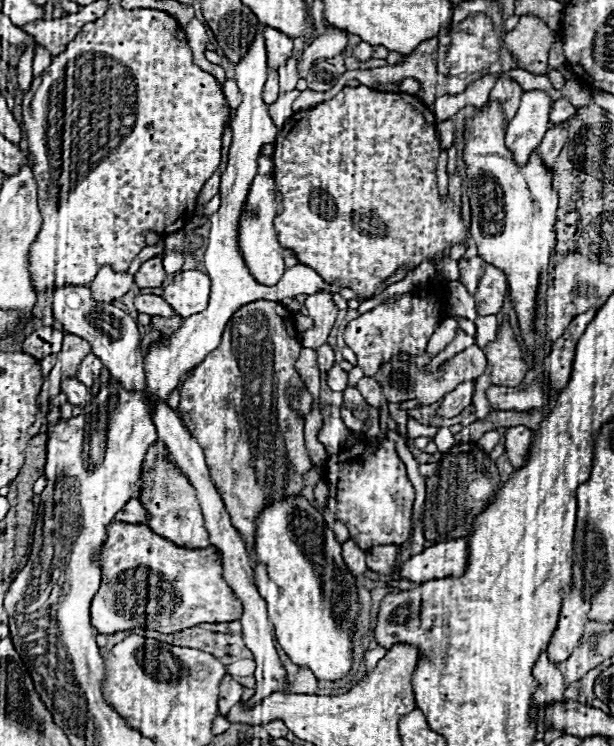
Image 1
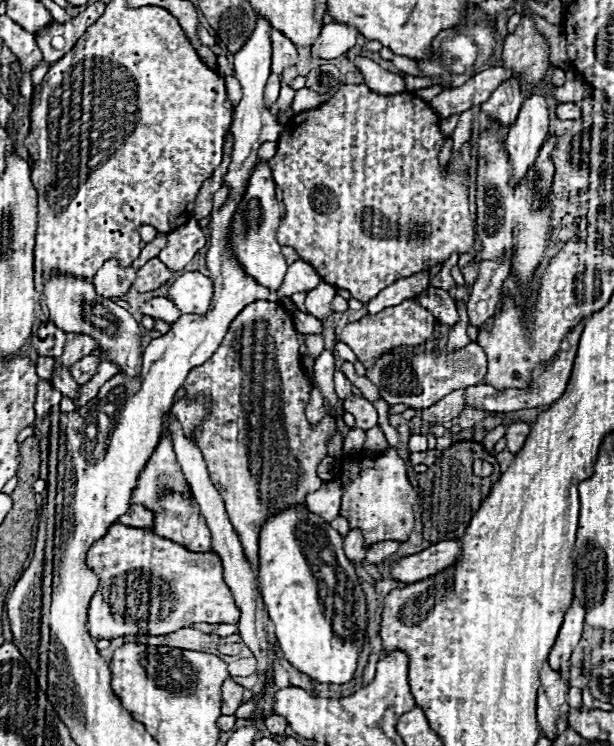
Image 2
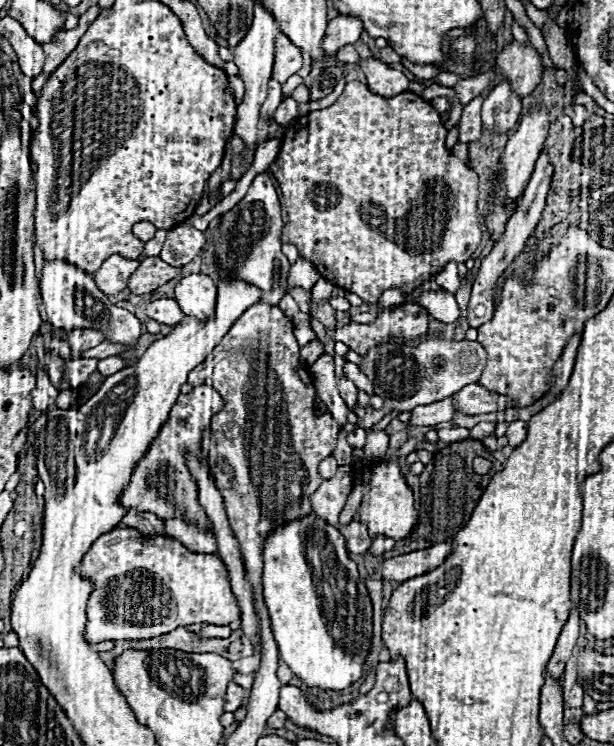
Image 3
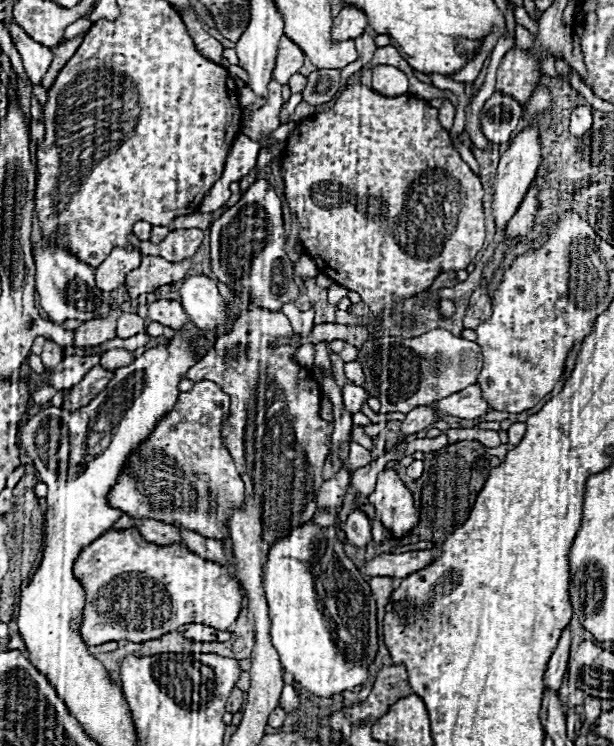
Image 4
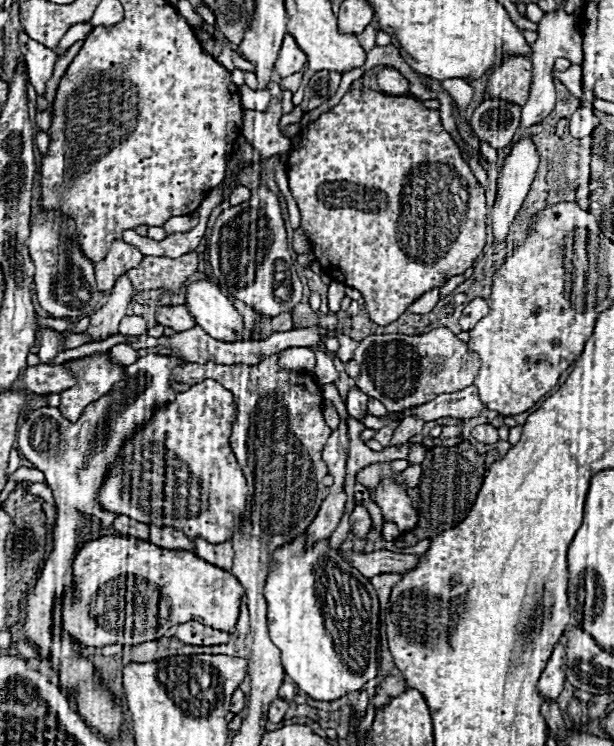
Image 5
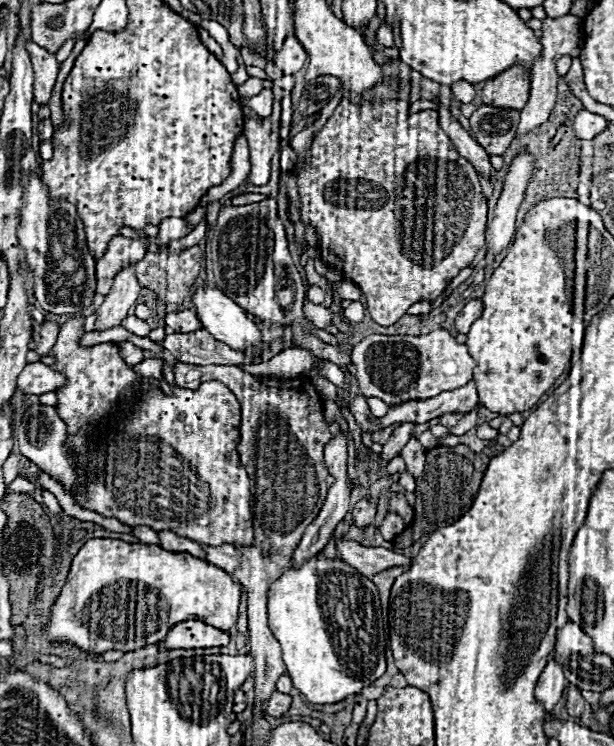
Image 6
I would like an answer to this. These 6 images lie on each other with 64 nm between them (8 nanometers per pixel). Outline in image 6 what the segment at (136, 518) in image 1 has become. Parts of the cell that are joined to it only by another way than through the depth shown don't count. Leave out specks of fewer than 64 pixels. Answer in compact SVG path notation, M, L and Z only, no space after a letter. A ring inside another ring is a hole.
M160 530L158 538L160 538L160 546L164 550L170 550L170 552L188 552L188 554L192 554L196 558L204 558L204 552L202 552L200 544L196 544L196 542L184 538L184 536L178 536L172 530Z

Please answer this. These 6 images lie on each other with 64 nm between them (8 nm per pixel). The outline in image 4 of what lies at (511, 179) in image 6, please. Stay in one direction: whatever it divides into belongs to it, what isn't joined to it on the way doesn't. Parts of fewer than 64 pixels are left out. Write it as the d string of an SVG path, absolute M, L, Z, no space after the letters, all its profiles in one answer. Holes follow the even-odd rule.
M534 122L532 126L524 128L514 140L510 140L508 150L502 154L500 164L498 164L496 184L494 184L494 202L492 202L498 232L504 232L506 222L512 218L512 212L516 212L520 200L528 192L538 166L540 166L540 126L538 122Z

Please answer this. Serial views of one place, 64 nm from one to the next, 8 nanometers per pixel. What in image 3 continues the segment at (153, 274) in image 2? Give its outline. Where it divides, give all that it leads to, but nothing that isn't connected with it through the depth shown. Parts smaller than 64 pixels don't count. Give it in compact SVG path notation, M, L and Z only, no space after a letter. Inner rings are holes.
M150 256L132 274L128 288L132 290L132 294L148 294L148 292L154 292L156 288L164 286L178 274L180 274L180 268L174 268L166 262L162 262L158 256Z

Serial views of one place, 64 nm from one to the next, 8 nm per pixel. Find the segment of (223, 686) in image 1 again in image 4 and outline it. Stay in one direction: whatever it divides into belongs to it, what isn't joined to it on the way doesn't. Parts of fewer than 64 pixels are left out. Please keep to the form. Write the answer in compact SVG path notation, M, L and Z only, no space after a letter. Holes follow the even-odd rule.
M234 686L232 692L230 692L230 696L228 696L228 702L226 702L226 712L232 712L232 714L240 712L242 702L244 702L244 692Z

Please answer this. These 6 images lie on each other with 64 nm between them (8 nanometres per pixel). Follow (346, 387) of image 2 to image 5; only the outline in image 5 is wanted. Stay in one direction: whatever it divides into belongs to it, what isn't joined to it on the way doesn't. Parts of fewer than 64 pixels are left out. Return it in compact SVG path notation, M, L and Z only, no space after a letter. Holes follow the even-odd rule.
M350 388L348 390L348 396L346 396L346 410L352 418L360 420L366 412L366 402L368 402L368 396L360 390L360 388Z

